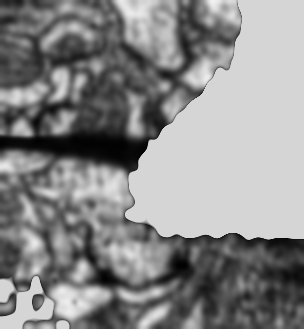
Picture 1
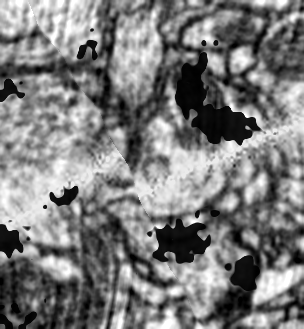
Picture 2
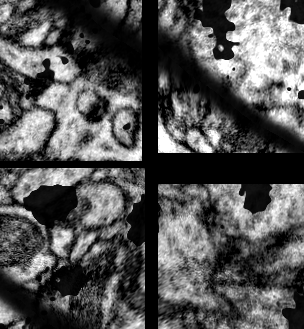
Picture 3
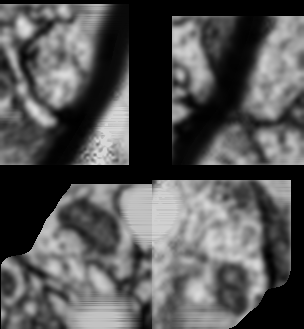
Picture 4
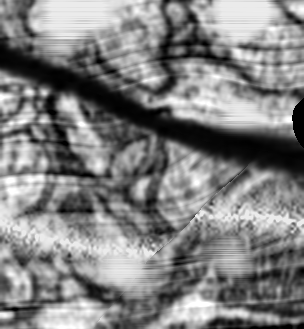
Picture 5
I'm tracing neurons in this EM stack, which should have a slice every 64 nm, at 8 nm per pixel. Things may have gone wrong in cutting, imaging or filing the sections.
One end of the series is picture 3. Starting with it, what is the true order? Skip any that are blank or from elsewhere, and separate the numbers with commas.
3, 2, 4, 1, 5

